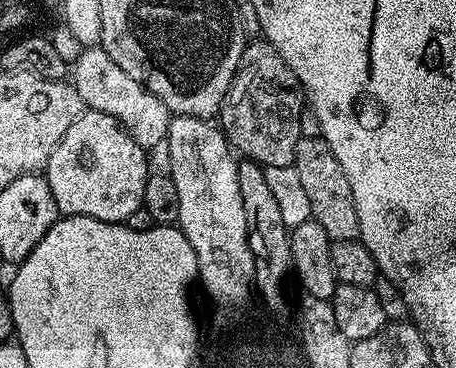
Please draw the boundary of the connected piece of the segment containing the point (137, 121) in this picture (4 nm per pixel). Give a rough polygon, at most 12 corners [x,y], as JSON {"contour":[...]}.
{"contour":[[99,46],[71,83],[86,109],[115,118],[139,147],[167,139],[169,107]]}

